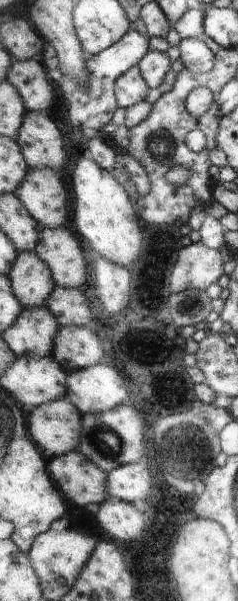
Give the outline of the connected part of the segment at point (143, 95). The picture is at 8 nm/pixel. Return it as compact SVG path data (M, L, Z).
M138 64L132 70L128 70L124 76L121 76L116 84L119 106L129 109L138 103L148 101L151 90L144 78L142 68Z

